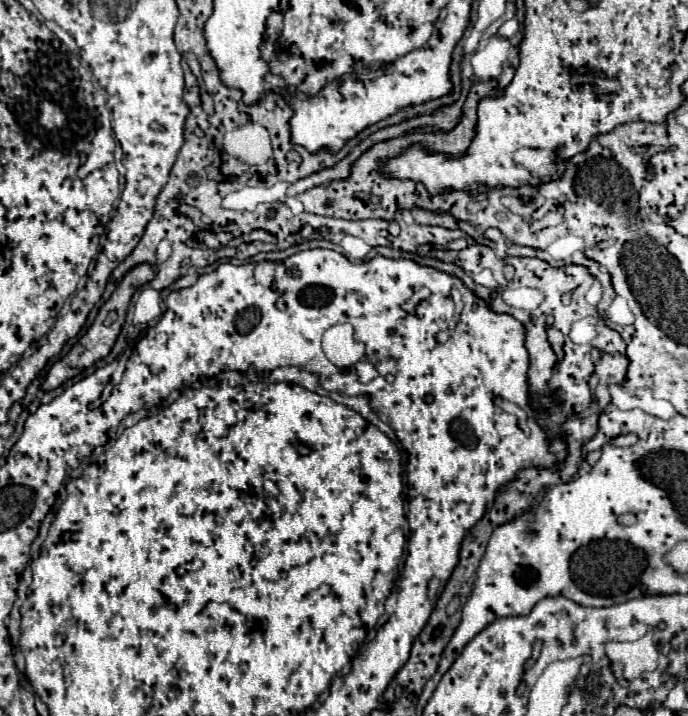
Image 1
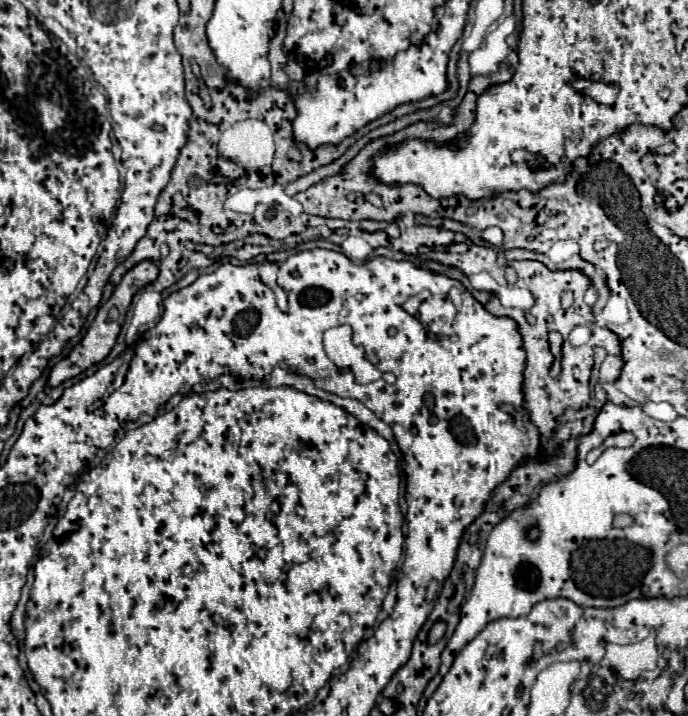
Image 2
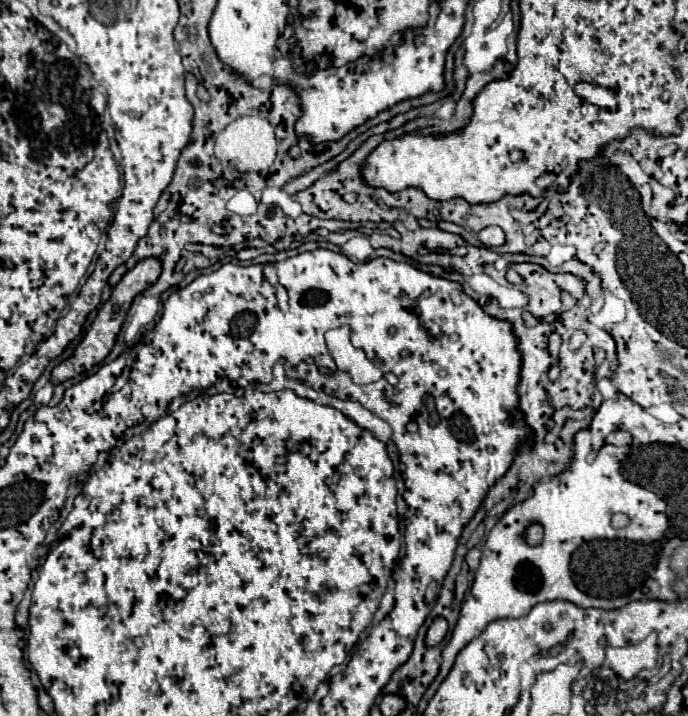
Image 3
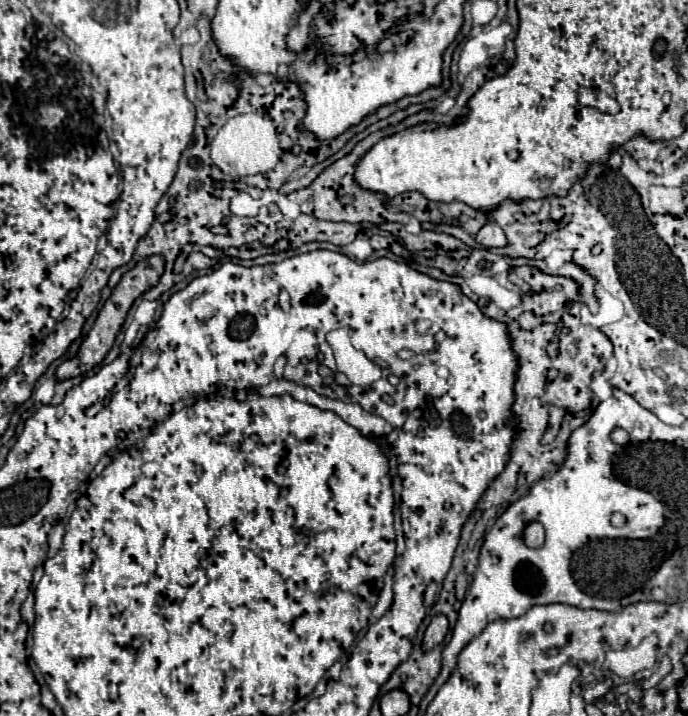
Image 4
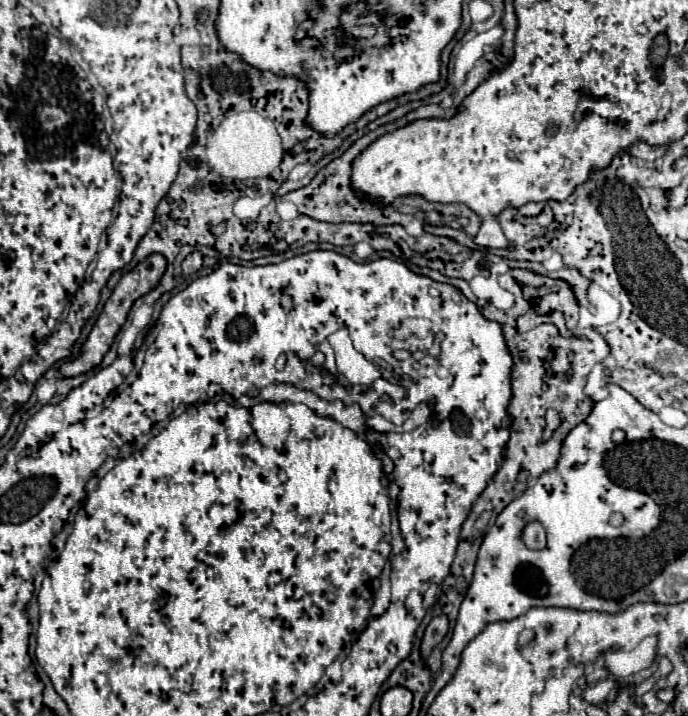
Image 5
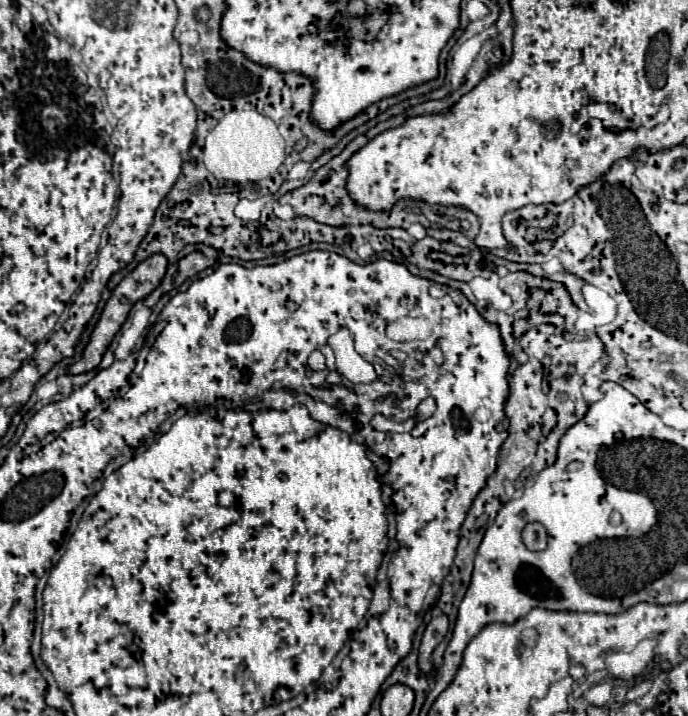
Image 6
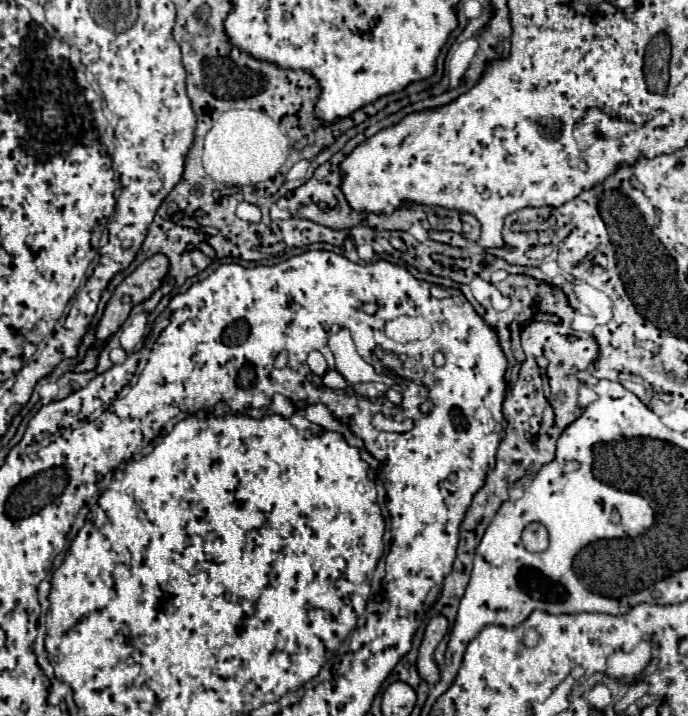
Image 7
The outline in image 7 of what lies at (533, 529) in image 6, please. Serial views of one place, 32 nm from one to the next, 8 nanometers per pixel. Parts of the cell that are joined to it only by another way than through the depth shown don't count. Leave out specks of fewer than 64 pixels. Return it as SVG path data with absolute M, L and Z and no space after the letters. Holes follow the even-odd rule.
M538 522L528 524L524 528L522 542L524 542L524 548L530 552L544 552L548 548L548 530Z

